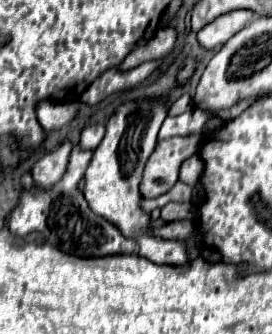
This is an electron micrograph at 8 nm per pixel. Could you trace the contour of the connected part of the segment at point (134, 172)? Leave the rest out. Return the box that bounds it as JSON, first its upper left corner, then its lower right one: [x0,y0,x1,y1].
[83,98,201,266]

